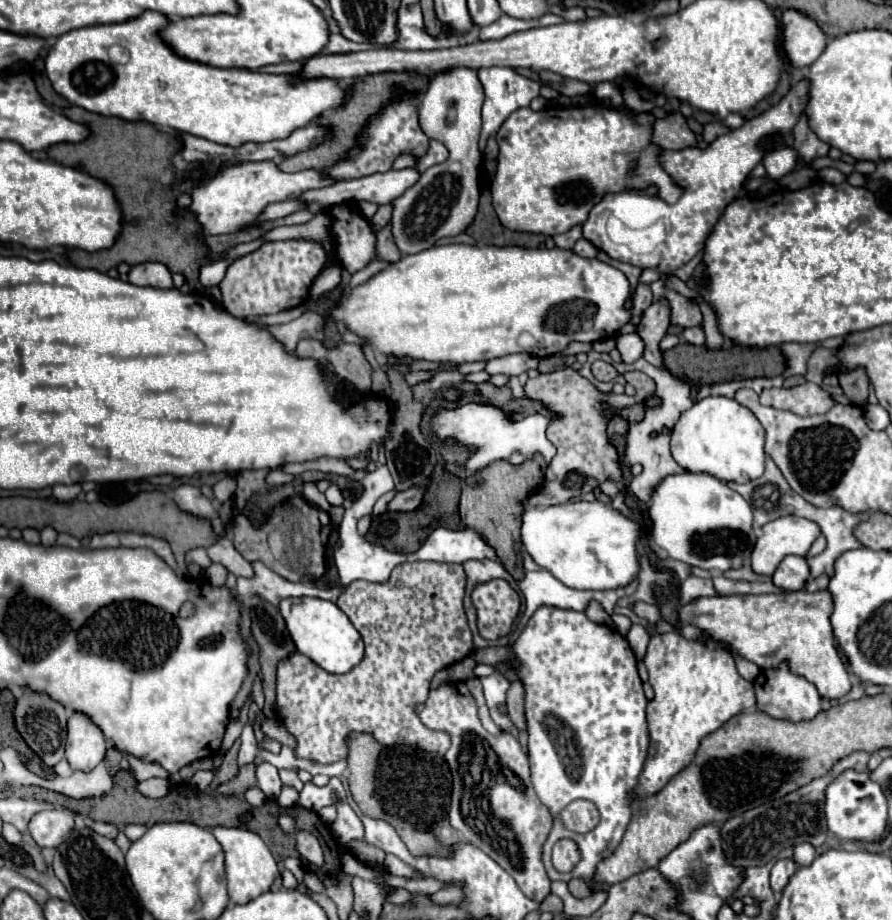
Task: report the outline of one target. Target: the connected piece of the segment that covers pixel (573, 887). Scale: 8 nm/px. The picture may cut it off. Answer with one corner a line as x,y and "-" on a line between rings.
571,880
569,882
569,892
575,896
575,898
587,898
591,894
591,888
583,882
583,880

